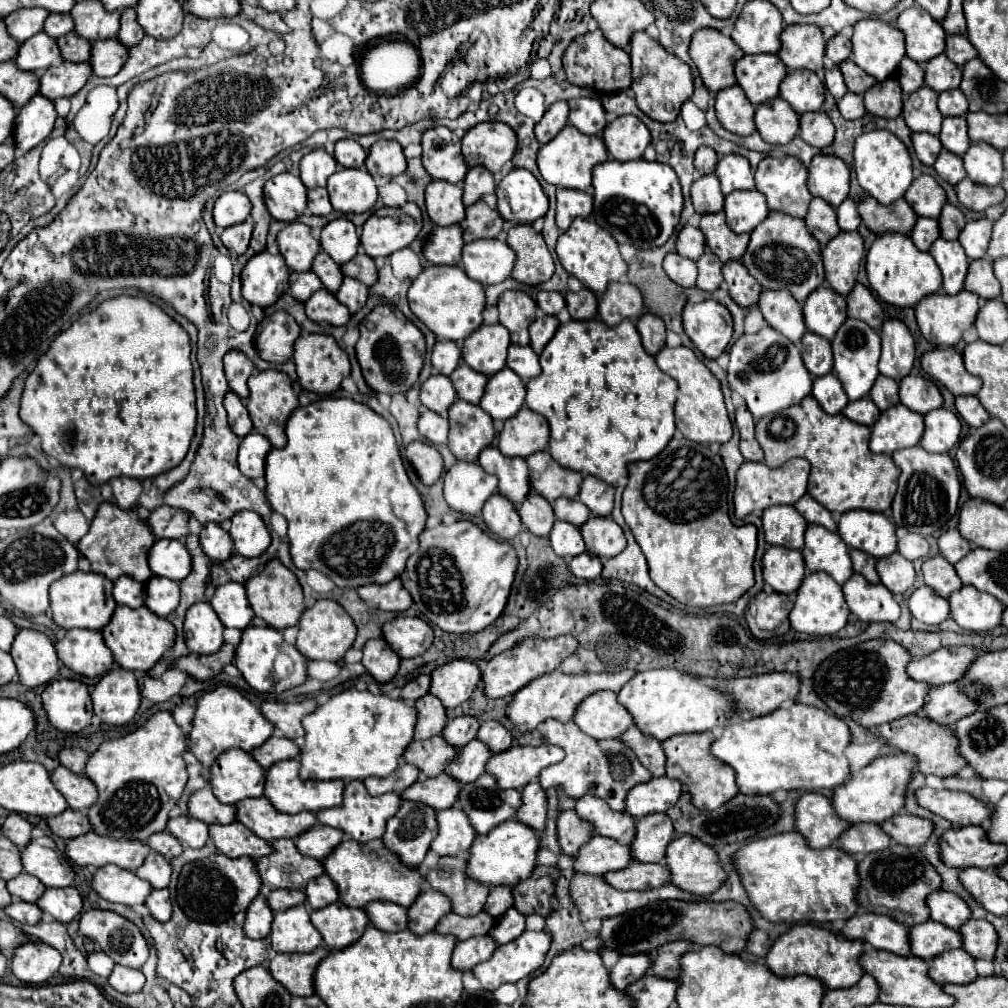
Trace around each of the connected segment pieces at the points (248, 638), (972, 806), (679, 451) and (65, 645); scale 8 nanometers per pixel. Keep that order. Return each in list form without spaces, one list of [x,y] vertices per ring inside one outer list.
[[[254,625],[244,629],[244,637],[236,647],[236,659],[234,659],[234,665],[240,669],[246,683],[260,693],[282,693],[286,689],[302,685],[308,679],[306,663],[308,659],[302,657],[302,653],[298,653],[296,645],[284,643],[282,631]]]
[[[920,787],[916,791],[916,801],[920,807],[940,815],[954,827],[986,825],[986,813],[990,813],[988,805],[960,791],[938,791],[932,787]]]
[[[674,437],[666,449],[662,453],[658,453],[654,459],[650,461],[636,461],[636,463],[630,463],[628,465],[628,471],[630,471],[630,481],[624,489],[624,495],[622,495],[622,515],[628,523],[628,527],[632,529],[646,561],[648,561],[648,567],[650,567],[650,579],[660,587],[664,589],[670,597],[674,597],[676,601],[684,603],[684,605],[690,605],[690,607],[712,607],[712,605],[720,605],[720,603],[732,603],[736,599],[740,599],[752,585],[754,585],[754,555],[756,555],[756,527],[754,525],[742,525],[742,527],[736,527],[732,521],[730,521],[730,515],[728,515],[728,477],[726,477],[726,469],[724,469],[724,463],[722,463],[722,457],[712,453],[708,445],[700,445],[700,443],[694,443],[686,437]]]
[[[68,629],[68,633],[56,643],[60,661],[78,675],[96,677],[112,669],[114,657],[106,649],[100,631],[92,629]]]

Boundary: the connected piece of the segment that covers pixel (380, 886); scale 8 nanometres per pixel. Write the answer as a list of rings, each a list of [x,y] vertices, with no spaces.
[[[344,839],[336,849],[322,861],[326,875],[336,883],[340,903],[348,907],[364,907],[370,901],[390,901],[402,907],[410,907],[420,893],[422,877],[418,869],[406,869],[394,853],[386,851],[382,839],[374,839],[366,845]]]

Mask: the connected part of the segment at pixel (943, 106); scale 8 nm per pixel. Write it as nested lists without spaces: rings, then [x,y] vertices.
[[[960,89],[944,91],[938,95],[938,109],[944,117],[954,117],[952,113],[966,115],[968,113],[968,101]]]

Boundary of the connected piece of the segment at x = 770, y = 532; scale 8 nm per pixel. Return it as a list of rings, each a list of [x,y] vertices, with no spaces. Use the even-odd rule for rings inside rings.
[[[774,505],[766,509],[762,515],[766,541],[770,545],[782,545],[788,549],[802,549],[804,545],[804,531],[806,521],[794,507],[786,505]]]

